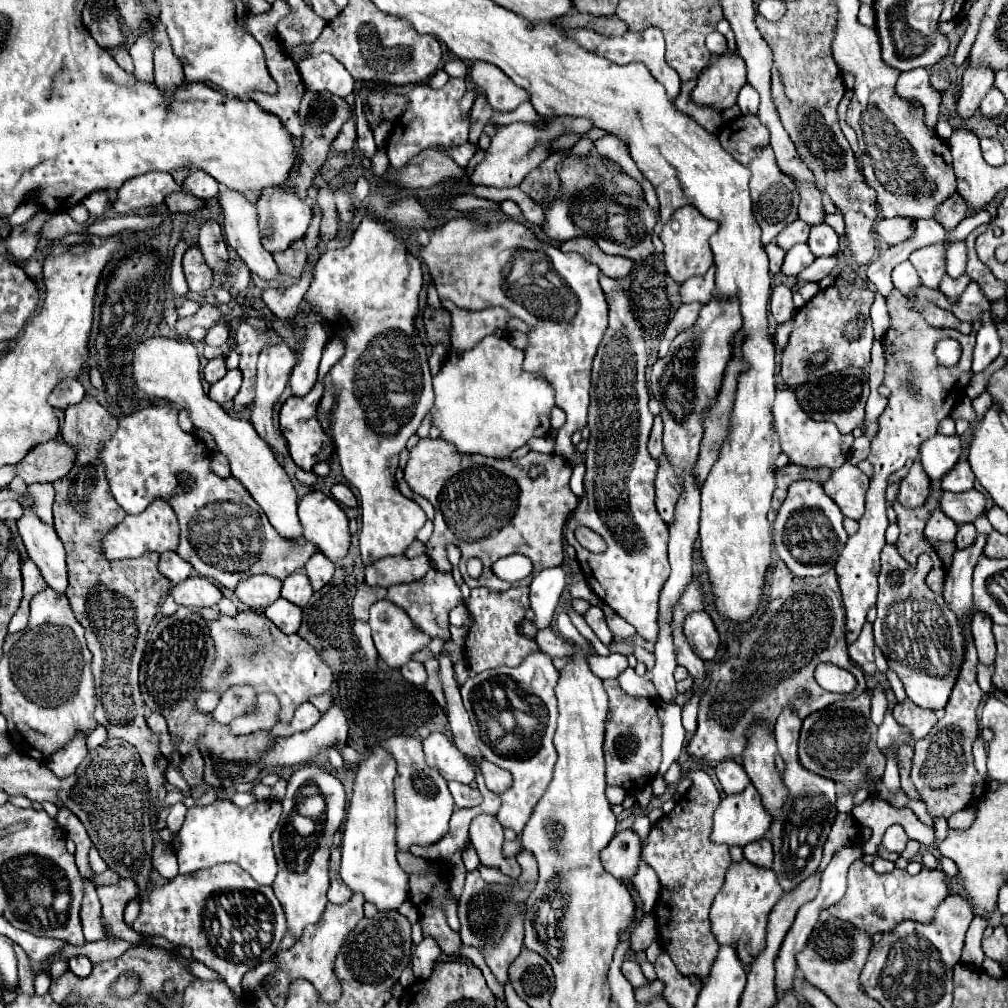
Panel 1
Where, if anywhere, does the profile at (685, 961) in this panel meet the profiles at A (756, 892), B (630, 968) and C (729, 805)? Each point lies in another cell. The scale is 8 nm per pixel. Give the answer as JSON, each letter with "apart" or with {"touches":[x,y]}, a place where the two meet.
{"A":{"touches":[713,903]},"B":"apart","C":{"touches":[712,827]}}

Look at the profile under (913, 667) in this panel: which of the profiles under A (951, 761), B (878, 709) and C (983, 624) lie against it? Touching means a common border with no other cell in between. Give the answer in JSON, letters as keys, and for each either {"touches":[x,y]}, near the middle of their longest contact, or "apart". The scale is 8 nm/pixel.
{"A":{"touches":[959,674]},"B":"apart","C":{"touches":[970,626]}}

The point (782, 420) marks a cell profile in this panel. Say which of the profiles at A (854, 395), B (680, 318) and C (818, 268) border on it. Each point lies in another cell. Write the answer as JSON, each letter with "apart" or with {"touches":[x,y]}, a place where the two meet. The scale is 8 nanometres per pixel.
{"A":{"touches":[817,420]},"B":"apart","C":"apart"}

